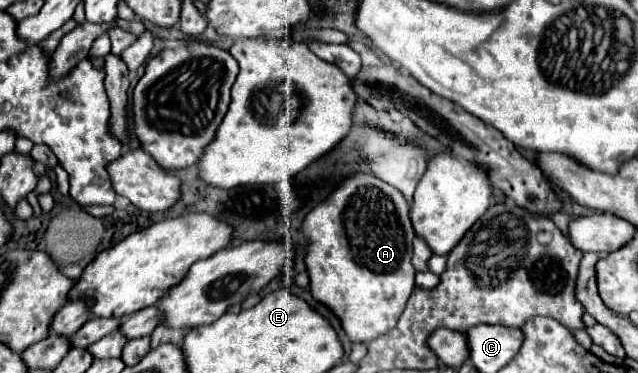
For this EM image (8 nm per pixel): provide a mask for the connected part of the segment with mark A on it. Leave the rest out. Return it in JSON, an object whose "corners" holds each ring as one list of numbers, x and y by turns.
{"corners":[[354,171,346,175,346,179,342,179,342,183,338,183,338,187,304,217,300,231,308,239,304,263,310,275,310,291,314,299,328,305,340,317,346,335,354,343,368,343,370,339,376,339,396,327,398,317,414,289,416,273,410,263,414,227,404,195,370,173]]}

